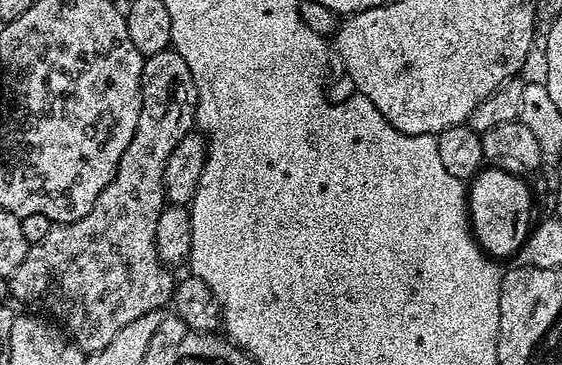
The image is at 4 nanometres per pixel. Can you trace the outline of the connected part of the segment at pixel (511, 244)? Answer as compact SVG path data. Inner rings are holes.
M483 168L474 175L468 186L470 229L479 246L495 260L513 259L526 243L532 229L530 222L530 190L517 174Z

